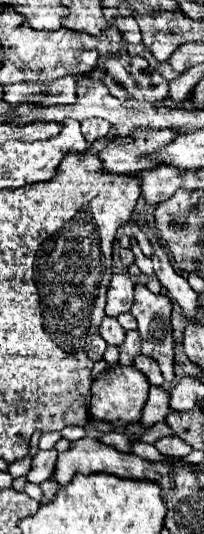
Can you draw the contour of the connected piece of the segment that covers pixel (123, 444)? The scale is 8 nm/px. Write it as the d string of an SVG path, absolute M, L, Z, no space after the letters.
M120 432L104 434L102 442L108 444L108 446L112 446L112 448L116 448L116 450L120 450L120 452L132 452L132 448L130 448L130 440L128 440L124 434L120 434Z

